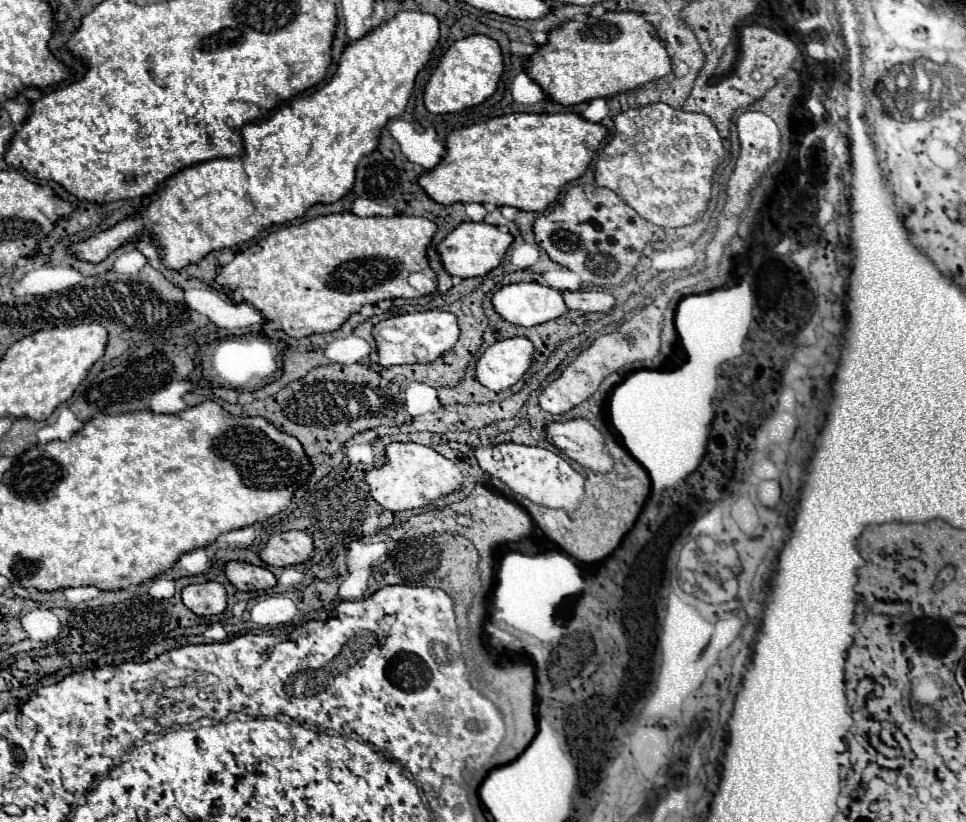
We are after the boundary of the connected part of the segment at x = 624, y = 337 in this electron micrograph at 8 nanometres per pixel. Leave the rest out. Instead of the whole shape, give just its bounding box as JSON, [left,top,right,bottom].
[539,293,671,415]

